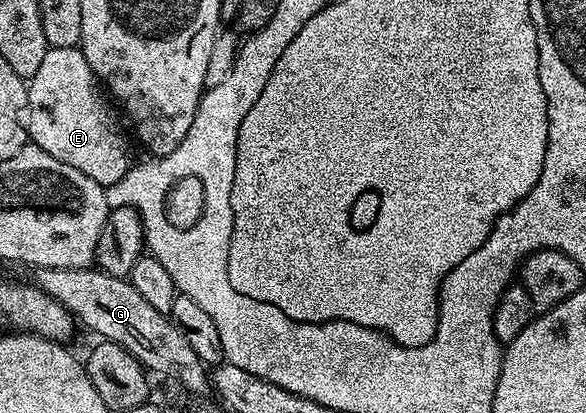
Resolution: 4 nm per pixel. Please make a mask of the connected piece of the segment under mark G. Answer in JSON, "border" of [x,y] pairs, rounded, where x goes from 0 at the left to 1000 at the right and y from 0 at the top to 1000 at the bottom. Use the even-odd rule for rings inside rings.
{"border":[[[63,649],[56,663],[56,690],[104,734],[138,787],[142,780],[157,806],[167,809],[160,814],[205,833],[225,852],[225,862],[232,862],[235,879],[258,908],[299,915],[314,942],[331,954],[360,952],[362,915],[353,879],[328,852],[321,823],[307,794],[300,794],[290,763],[266,755],[266,746],[259,746],[259,736],[253,736],[253,726],[246,726],[246,717],[239,717],[215,673],[181,663],[172,649]]]}

